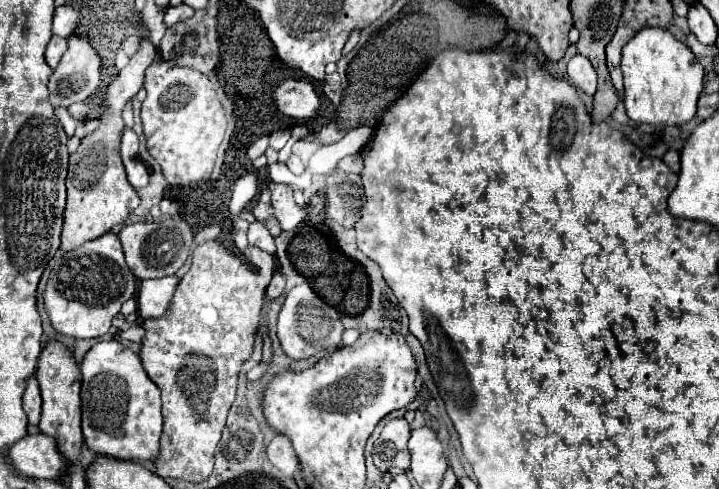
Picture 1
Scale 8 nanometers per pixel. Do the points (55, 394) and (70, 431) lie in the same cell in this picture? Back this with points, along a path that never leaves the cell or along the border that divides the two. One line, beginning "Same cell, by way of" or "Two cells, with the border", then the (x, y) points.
Same cell, by way of (72, 405), (73, 431)

